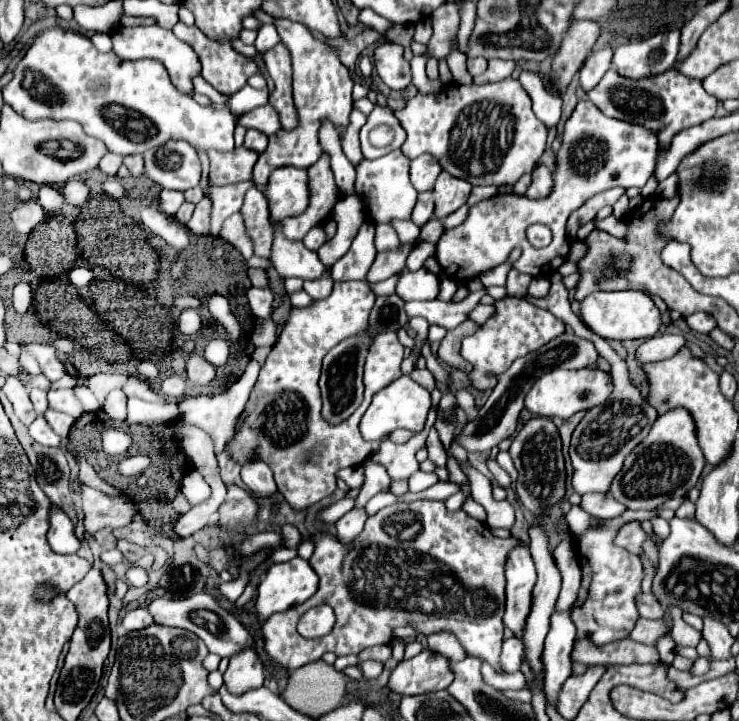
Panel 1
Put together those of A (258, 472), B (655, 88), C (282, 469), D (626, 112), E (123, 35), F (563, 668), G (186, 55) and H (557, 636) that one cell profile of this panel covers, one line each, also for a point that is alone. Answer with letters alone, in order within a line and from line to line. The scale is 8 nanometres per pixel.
A
B D
C
E G
F H

